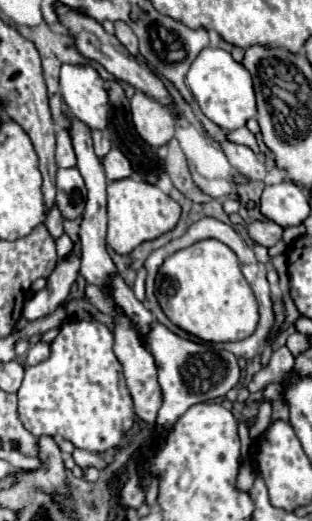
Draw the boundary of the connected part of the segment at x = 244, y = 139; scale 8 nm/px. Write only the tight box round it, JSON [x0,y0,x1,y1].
[228,127,258,153]

